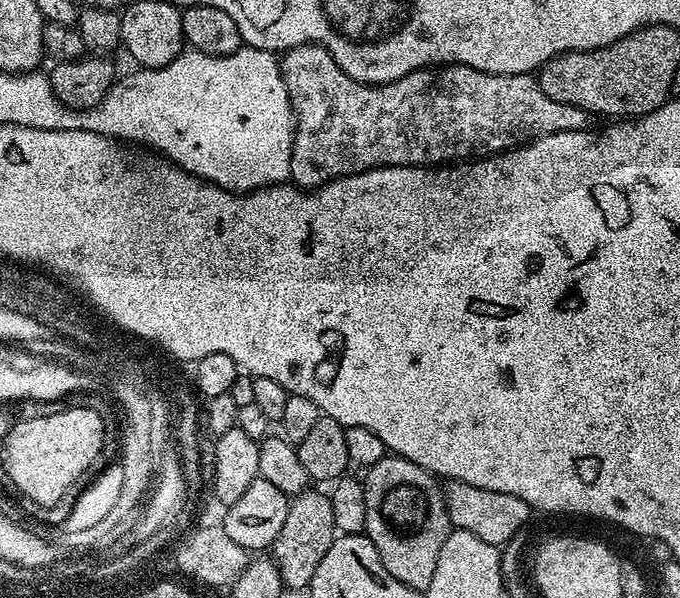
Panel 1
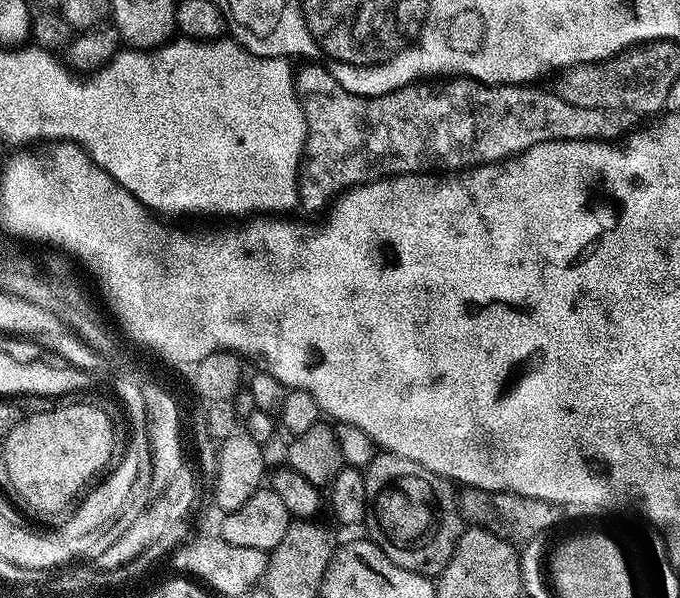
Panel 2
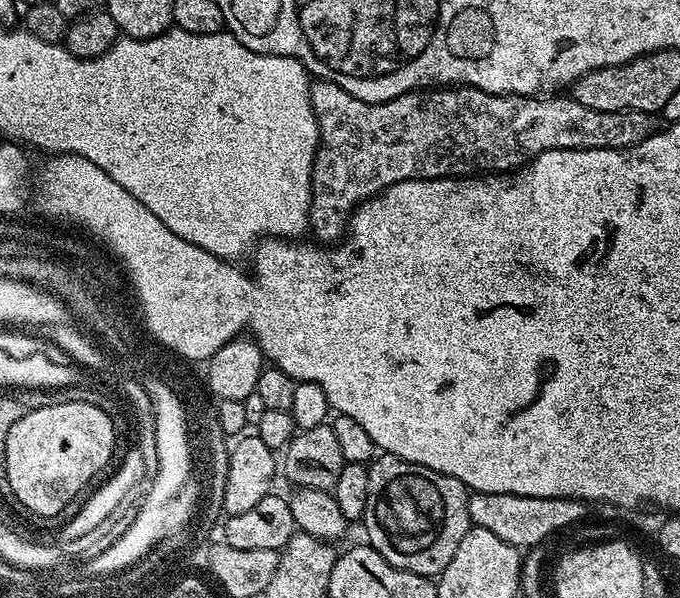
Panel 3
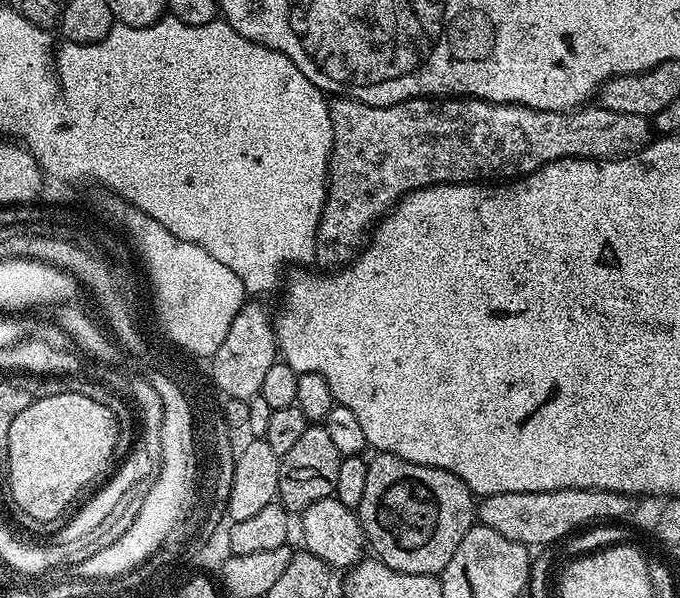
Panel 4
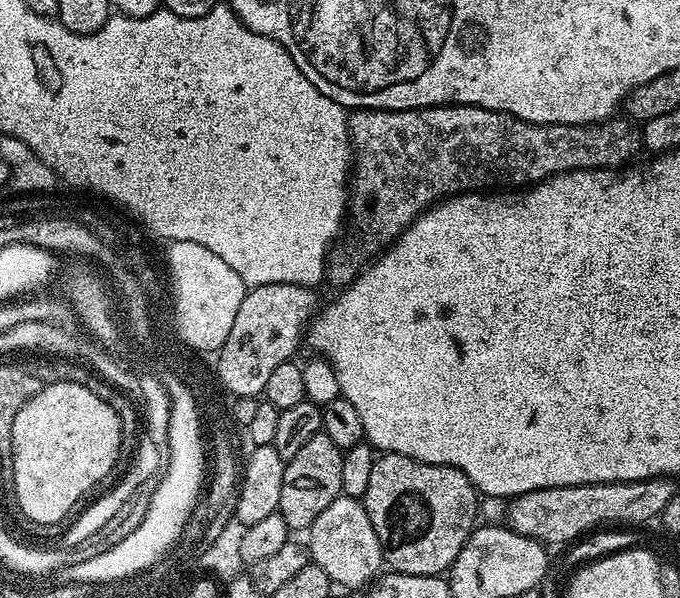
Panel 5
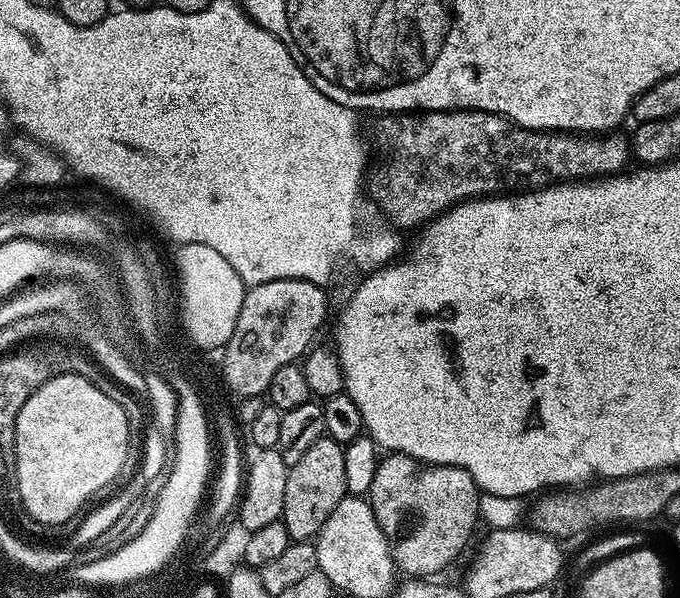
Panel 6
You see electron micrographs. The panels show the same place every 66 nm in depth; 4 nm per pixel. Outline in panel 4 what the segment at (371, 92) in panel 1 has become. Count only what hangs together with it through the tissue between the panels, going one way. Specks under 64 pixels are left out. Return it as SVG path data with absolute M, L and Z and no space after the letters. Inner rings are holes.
M336 98L329 103L328 109L334 142L328 163L328 197L316 231L315 258L315 263L321 264L319 267L324 270L339 270L351 265L365 247L369 229L409 192L429 188L432 184L470 184L479 180L511 182L537 172L550 162L571 156L575 160L615 160L641 152L654 139L649 117L622 114L599 106L585 106L571 112L547 112L521 104L495 104L475 98L413 98L386 106Z

